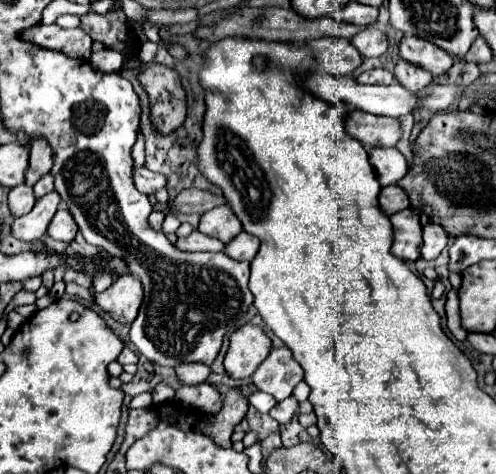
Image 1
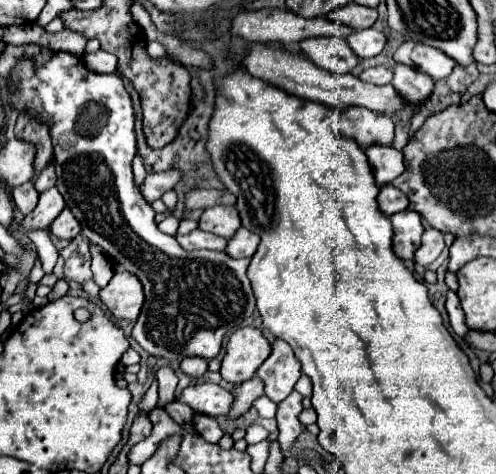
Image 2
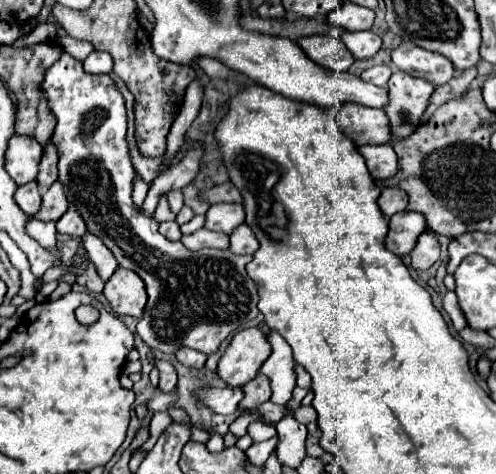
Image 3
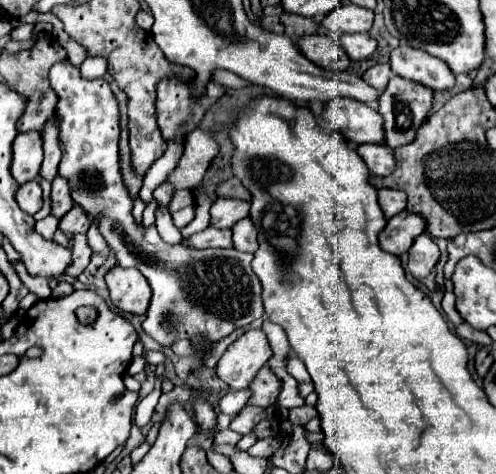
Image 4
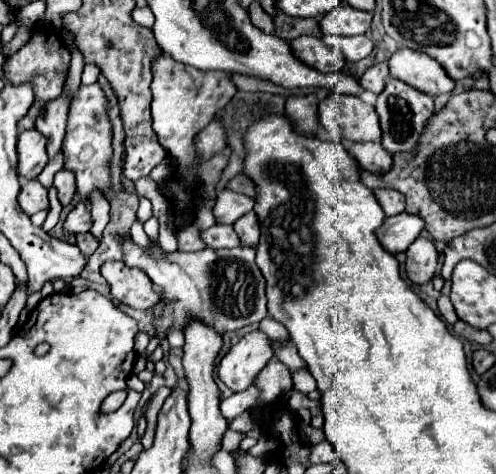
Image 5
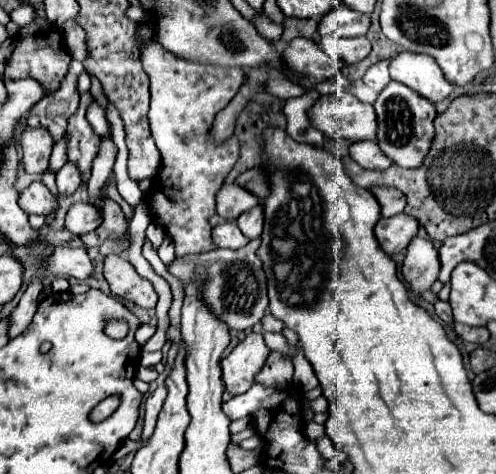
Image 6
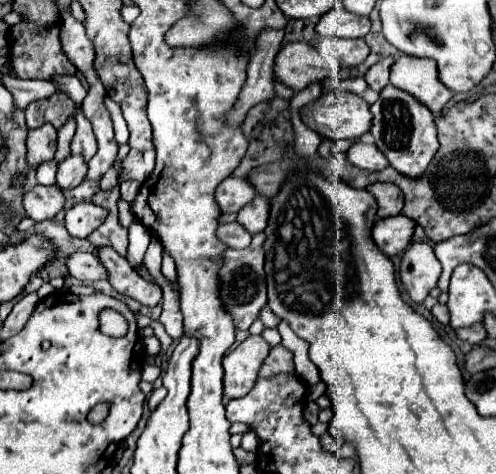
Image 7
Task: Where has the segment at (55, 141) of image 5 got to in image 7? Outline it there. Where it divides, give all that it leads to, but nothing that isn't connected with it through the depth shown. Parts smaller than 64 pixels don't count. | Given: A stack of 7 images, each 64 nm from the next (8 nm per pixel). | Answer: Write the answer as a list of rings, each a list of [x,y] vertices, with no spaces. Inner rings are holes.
[[[56,88],[56,92],[50,98],[32,102],[26,108],[26,124],[28,128],[40,128],[42,124],[52,124],[56,130],[60,130],[74,110],[76,102],[66,92]]]

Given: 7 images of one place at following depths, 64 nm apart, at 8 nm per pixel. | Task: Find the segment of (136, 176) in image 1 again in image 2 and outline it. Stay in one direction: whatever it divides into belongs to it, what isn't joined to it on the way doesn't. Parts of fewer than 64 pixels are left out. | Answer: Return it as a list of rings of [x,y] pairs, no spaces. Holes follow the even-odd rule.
[[[168,170],[168,172],[160,172],[160,174],[146,174],[146,180],[140,186],[140,192],[148,202],[154,202],[164,192],[172,190],[176,182],[180,182],[178,170]]]

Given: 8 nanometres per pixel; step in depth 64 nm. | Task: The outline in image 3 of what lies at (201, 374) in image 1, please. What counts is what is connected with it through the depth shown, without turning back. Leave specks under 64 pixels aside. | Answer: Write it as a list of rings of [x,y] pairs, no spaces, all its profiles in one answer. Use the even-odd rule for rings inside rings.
[[[182,348],[182,352],[176,354],[176,358],[178,358],[180,364],[184,364],[184,366],[188,366],[188,368],[196,368],[196,370],[204,368],[204,364],[206,364],[206,356],[204,356],[202,352],[196,352],[196,350],[186,350],[186,348]]]

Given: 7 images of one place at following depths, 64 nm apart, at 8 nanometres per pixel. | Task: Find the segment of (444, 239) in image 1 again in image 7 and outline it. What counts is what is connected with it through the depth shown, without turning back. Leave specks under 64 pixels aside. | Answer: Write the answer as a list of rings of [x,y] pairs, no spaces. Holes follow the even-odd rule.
[[[412,242],[402,256],[400,278],[414,302],[424,302],[440,278],[440,262],[428,242]]]

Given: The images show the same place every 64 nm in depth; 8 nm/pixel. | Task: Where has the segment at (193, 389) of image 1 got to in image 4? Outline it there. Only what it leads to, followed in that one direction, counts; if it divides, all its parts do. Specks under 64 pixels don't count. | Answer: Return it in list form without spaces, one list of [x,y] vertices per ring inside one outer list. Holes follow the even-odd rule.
[[[244,388],[244,390],[230,390],[228,394],[224,394],[224,396],[218,400],[218,410],[220,410],[222,414],[236,416],[236,414],[246,406],[248,396],[250,396],[248,388]]]

